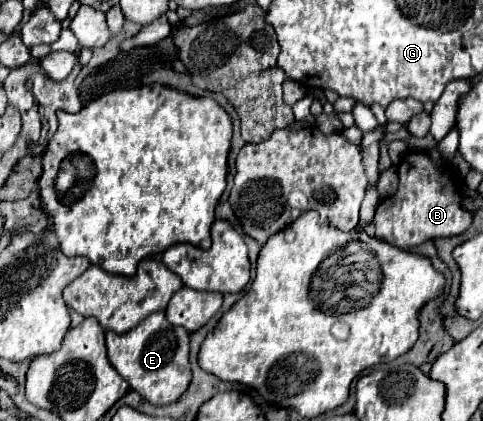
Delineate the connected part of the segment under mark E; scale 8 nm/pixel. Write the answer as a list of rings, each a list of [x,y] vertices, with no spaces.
[[[162,310],[146,316],[146,320],[142,320],[130,332],[106,332],[108,362],[130,384],[130,388],[136,390],[150,404],[170,404],[186,392],[192,380],[188,350],[188,332],[170,324]]]

